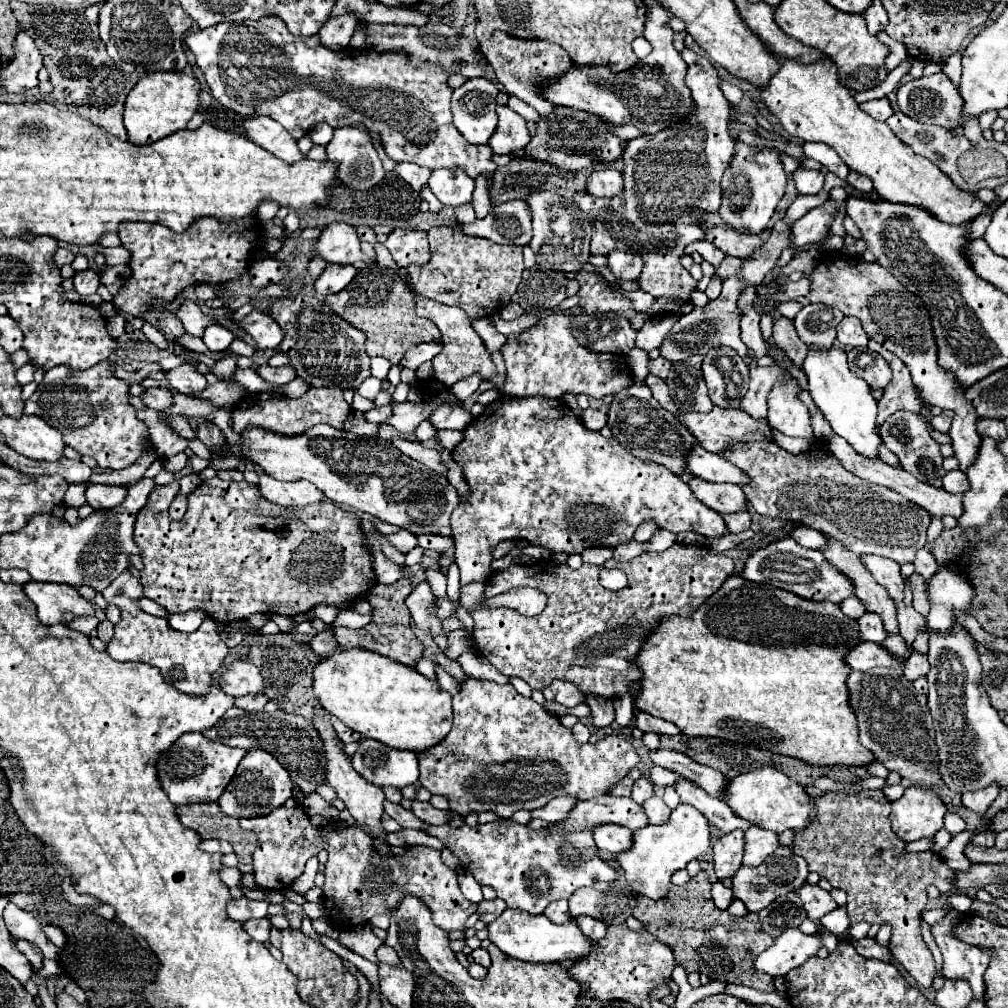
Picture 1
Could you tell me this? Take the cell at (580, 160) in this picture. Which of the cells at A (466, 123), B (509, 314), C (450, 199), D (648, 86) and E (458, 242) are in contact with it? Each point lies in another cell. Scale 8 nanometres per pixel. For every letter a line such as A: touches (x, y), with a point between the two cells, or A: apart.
A: apart
B: apart
C: apart
D: touches (586, 112)
E: apart

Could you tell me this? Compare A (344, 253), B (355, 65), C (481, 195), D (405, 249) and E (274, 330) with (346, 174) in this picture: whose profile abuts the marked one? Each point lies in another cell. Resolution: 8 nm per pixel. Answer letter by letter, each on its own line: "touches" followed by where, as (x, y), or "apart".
A: apart
B: touches (355, 125)
C: apart
D: apart
E: apart

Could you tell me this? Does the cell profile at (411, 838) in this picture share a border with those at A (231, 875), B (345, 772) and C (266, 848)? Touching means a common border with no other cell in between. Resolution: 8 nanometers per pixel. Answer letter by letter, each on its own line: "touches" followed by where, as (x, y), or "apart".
A: apart
B: touches (385, 840)
C: touches (424, 845)

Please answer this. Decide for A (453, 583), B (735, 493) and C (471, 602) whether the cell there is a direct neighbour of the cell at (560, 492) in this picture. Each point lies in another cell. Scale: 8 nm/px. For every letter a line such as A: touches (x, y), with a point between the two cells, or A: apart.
A: touches (459, 572)
B: touches (703, 502)
C: touches (472, 581)

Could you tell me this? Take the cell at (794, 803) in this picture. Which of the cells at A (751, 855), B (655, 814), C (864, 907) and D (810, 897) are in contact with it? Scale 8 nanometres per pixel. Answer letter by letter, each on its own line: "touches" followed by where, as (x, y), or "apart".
A: touches (764, 829)
B: apart
C: touches (808, 821)
D: apart

